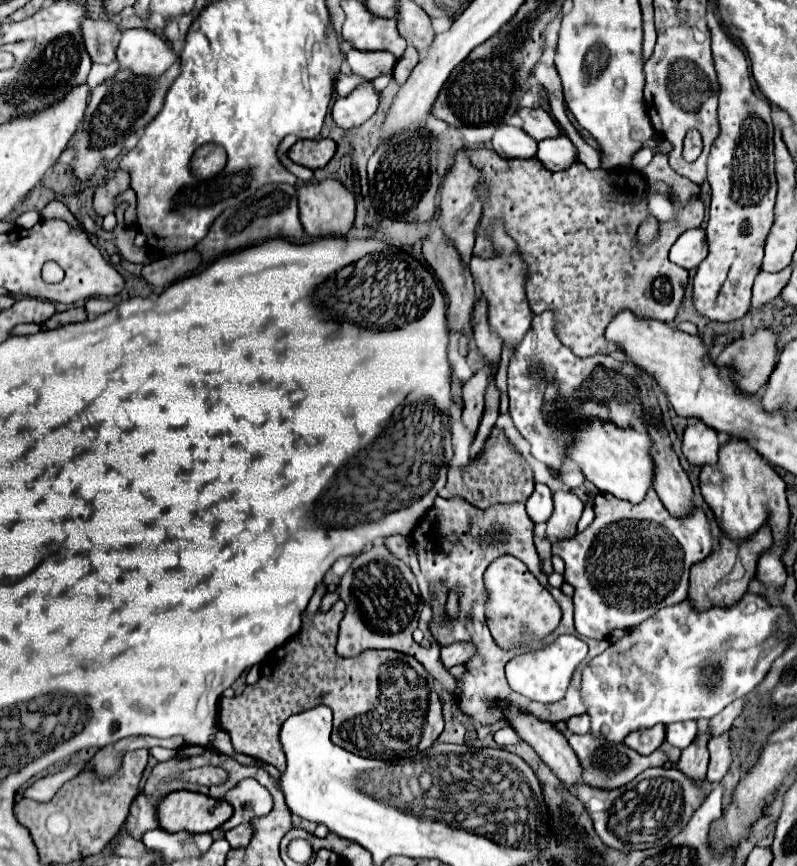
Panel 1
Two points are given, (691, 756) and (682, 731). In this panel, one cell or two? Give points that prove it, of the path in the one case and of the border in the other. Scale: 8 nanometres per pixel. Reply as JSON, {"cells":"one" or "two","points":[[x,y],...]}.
{"cells":"two","points":[[682,751],[685,748],[687,748],[689,744],[692,744],[696,740],[699,724]]}

